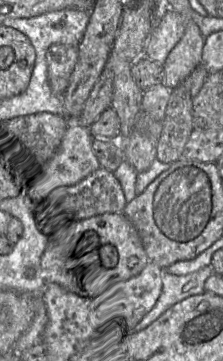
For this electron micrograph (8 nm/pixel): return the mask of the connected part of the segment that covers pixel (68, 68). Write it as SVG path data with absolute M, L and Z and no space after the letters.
M55 44L46 52L48 82L52 92L63 96L78 60L78 47Z

